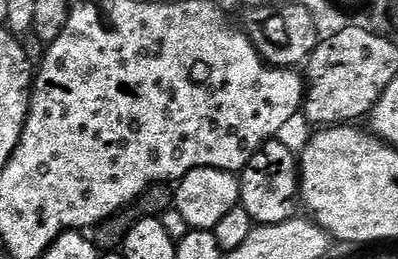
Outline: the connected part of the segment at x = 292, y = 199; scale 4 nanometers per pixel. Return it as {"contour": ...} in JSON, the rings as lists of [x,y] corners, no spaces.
{"contour":[[[273,139],[262,146],[262,150],[256,154],[241,172],[241,201],[242,205],[256,225],[270,226],[271,224],[285,223],[296,217],[299,212],[300,197],[300,169],[296,153],[283,142],[282,139]]]}

